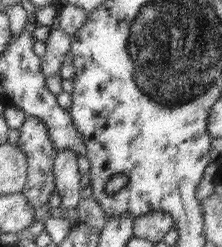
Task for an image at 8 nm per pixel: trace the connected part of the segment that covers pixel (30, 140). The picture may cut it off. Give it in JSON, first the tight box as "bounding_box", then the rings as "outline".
{"bounding_box":[17,116,58,210],"outline":[[[27,116],[19,128],[17,147],[28,161],[28,178],[21,192],[35,210],[45,207],[56,190],[53,168],[58,151],[41,119]]]}

